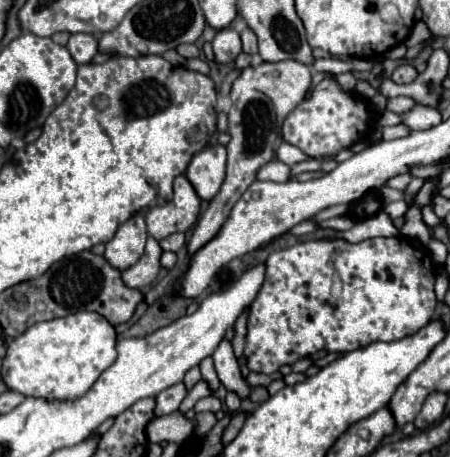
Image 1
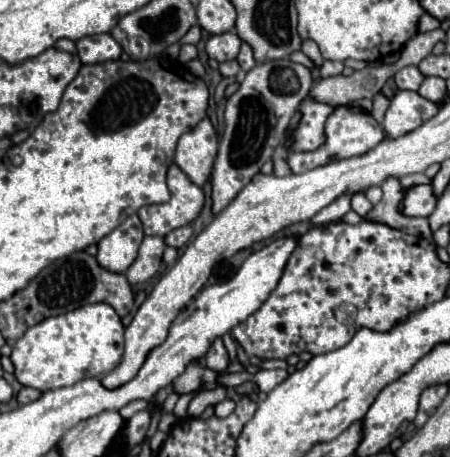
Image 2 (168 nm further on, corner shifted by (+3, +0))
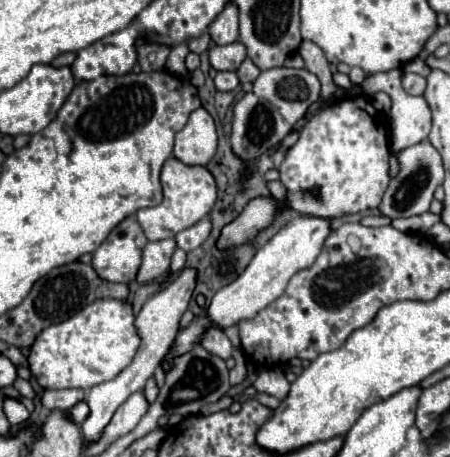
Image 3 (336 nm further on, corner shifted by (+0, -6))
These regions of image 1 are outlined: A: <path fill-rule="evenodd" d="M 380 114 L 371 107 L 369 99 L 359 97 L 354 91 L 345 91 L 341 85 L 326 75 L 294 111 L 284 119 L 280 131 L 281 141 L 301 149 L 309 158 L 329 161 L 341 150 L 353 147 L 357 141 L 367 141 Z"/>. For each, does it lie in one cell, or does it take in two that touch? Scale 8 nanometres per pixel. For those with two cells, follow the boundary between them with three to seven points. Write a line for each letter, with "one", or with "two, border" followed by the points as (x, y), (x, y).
A: one

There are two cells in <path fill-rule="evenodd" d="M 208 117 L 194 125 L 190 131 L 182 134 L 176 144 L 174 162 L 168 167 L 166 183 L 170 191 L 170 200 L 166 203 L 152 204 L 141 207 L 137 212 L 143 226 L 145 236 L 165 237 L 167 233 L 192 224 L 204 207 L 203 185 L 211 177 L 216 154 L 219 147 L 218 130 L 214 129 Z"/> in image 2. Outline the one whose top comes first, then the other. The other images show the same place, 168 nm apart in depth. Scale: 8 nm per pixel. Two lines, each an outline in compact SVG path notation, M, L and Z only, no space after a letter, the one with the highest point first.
M204 117L204 119L198 122L197 125L194 125L190 131L182 134L180 139L178 139L178 144L176 144L174 162L176 162L176 165L198 186L203 186L205 181L211 177L219 147L218 130L214 129L212 125L210 119Z
M172 162L168 167L166 174L166 183L168 190L170 191L170 200L166 203L152 204L141 207L137 212L140 222L143 226L145 236L158 236L165 237L167 233L183 227L184 225L192 224L202 211L204 207L204 191L202 186L196 185L188 178L188 175L176 165L176 162Z

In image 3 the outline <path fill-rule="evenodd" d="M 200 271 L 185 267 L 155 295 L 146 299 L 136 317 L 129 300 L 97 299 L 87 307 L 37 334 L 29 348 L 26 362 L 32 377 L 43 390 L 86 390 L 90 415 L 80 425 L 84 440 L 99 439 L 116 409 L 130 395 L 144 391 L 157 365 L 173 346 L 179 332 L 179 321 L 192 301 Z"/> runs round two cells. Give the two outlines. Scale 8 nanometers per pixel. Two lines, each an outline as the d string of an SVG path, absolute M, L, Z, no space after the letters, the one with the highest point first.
M185 267L173 277L175 279L173 283L171 283L171 280L167 281L166 286L159 288L155 295L150 295L146 299L135 318L135 328L137 336L140 337L140 345L137 352L135 352L135 356L133 356L133 361L117 377L104 381L104 383L99 383L99 385L91 387L86 392L84 400L88 403L90 415L80 425L84 440L95 441L99 439L103 428L111 421L116 409L125 403L127 398L133 395L133 393L144 391L144 387L148 379L153 377L158 367L157 365L161 363L161 360L173 346L175 336L177 336L177 332L180 330L179 321L181 321L185 311L188 310L199 276L200 271L195 267Z
M97 299L87 307L61 321L45 328L37 334L29 348L26 362L32 377L43 390L81 389L88 391L91 387L117 377L133 361L133 356L140 345L140 337L135 328L135 316L129 300Z

